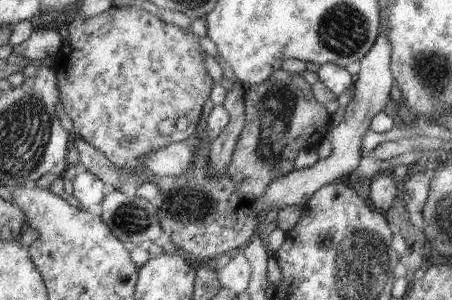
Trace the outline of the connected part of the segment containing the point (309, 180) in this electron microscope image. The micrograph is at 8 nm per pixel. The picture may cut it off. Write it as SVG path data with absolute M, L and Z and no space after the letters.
M381 19L381 30L371 47L371 50L360 60L360 71L356 81L352 99L346 107L344 120L338 126L327 131L327 138L331 141L332 152L329 157L319 158L314 165L307 168L295 169L285 176L272 180L266 191L255 201L256 211L272 211L284 209L288 206L304 207L313 193L336 181L348 180L353 177L355 169L360 165L362 153L362 139L369 129L373 117L384 110L390 100L390 89L394 85L391 72L391 45L385 32L385 19Z

